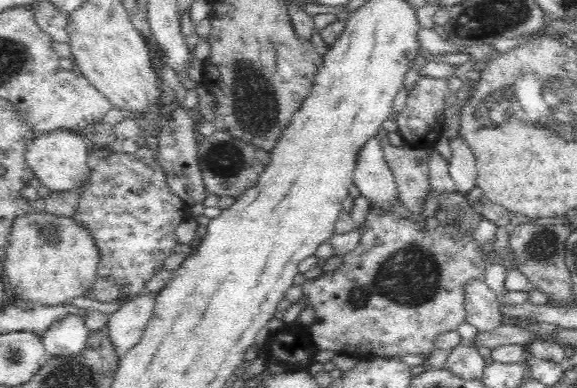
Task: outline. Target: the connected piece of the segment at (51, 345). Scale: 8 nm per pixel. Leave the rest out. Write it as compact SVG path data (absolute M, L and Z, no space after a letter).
M67 314L56 320L41 335L45 350L49 357L79 354L87 346L90 331L86 328L85 317L80 314Z

